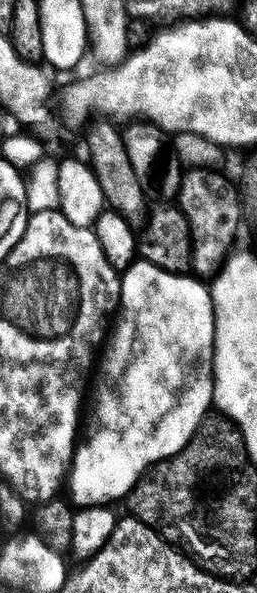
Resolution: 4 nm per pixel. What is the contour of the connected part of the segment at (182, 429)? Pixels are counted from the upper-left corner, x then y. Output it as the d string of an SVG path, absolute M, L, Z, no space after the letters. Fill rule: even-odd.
M138 260L124 270L119 316L103 353L105 366L101 374L99 369L95 377L97 402L93 405L93 413L101 426L90 435L89 441L82 440L77 445L67 473L67 497L74 506L109 507L114 504L112 501L124 502L153 466L179 455L179 451L191 443L215 405L214 347L213 294L204 280L193 275L168 273L143 260Z

